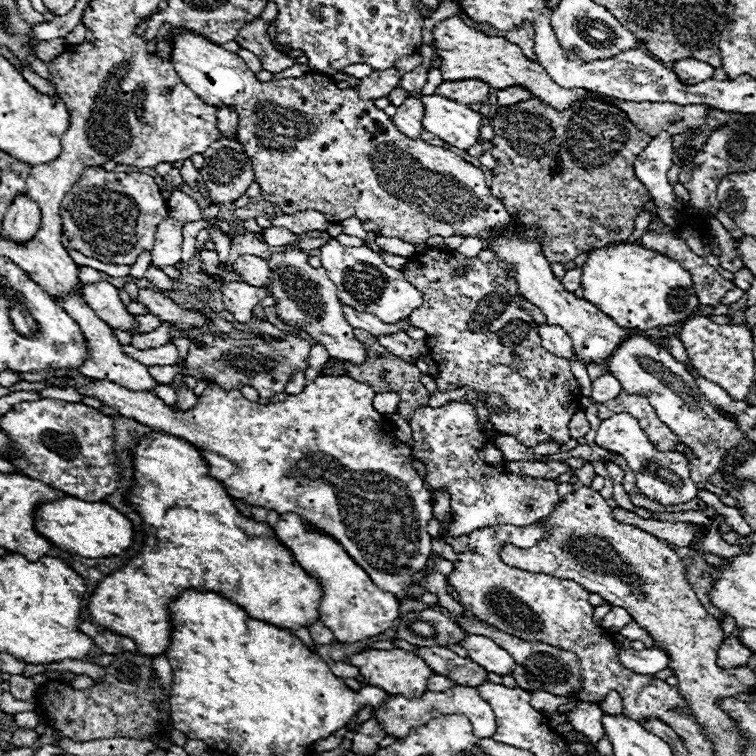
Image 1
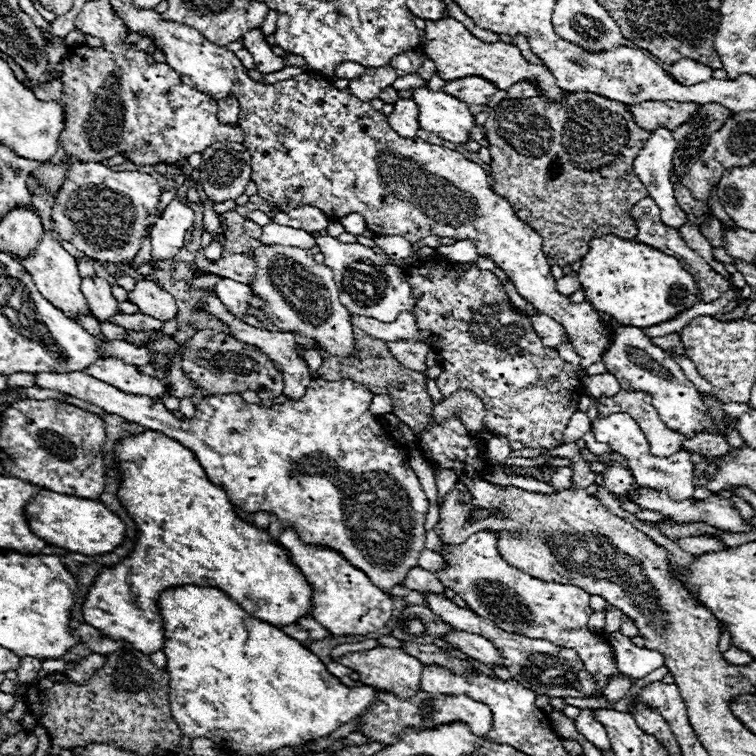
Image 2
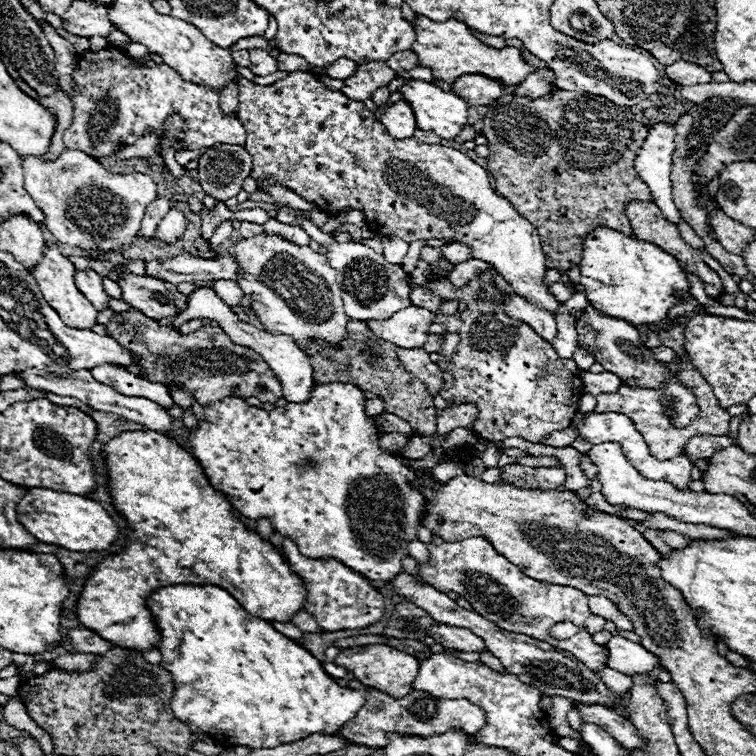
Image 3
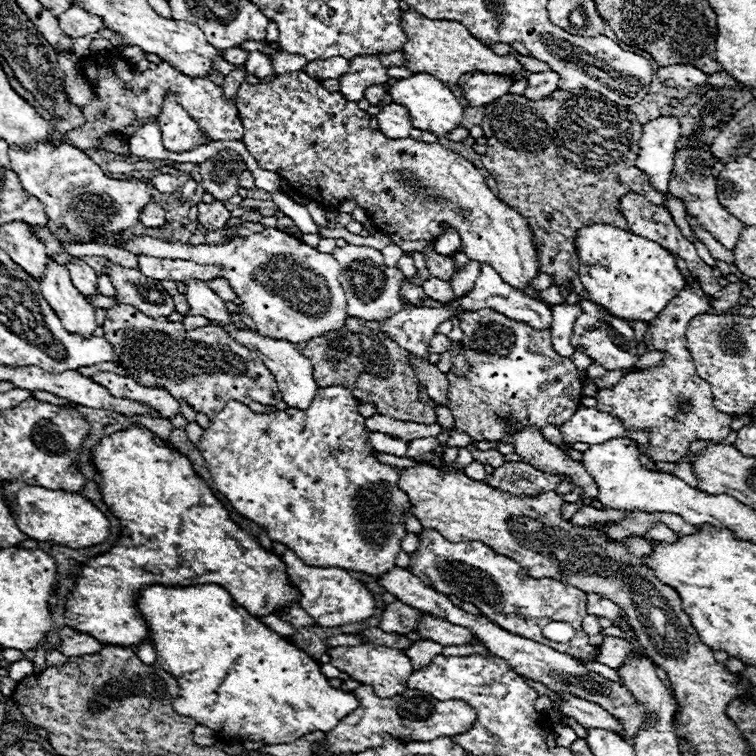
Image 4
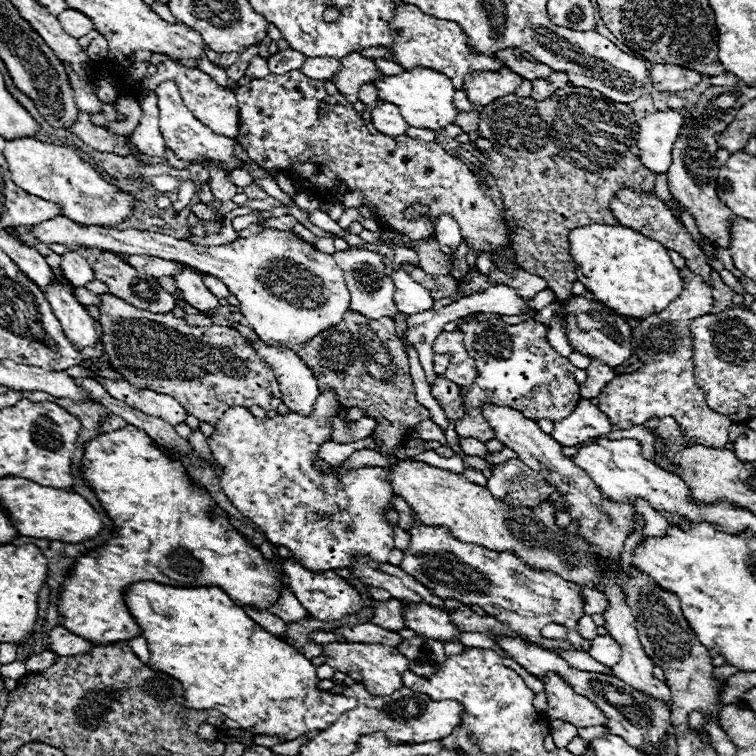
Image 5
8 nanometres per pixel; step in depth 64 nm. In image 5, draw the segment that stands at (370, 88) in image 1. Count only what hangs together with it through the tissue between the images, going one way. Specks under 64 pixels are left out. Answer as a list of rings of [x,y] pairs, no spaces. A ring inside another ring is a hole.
[[[354,52],[350,56],[344,56],[342,68],[332,78],[332,82],[338,86],[338,92],[344,94],[354,104],[358,100],[360,86],[370,84],[370,82],[374,82],[380,76],[384,76],[384,74],[376,68],[372,58],[366,58],[366,56]]]

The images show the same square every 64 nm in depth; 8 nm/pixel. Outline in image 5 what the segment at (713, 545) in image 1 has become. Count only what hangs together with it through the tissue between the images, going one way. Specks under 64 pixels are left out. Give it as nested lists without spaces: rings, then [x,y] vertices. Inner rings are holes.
[[[638,502],[634,504],[634,508],[644,514],[644,520],[646,520],[646,528],[644,528],[644,538],[648,536],[664,536],[666,530],[668,530],[668,522],[656,512],[652,510],[646,502]]]

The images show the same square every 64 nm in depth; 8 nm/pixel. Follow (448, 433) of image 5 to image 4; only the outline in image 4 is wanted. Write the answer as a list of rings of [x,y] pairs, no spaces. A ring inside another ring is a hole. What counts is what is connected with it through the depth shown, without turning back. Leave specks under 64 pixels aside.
[[[437,404],[436,415],[438,418],[437,423],[451,433],[455,428],[455,419],[451,410],[446,406]]]

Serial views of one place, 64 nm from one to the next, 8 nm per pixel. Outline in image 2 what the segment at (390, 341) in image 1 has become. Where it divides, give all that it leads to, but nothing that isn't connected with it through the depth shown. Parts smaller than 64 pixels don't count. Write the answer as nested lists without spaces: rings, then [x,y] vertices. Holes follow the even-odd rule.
[[[396,340],[396,342],[388,342],[388,348],[392,352],[392,356],[396,356],[396,360],[400,360],[400,364],[404,364],[406,368],[412,368],[416,372],[424,372],[428,366],[424,364],[426,354],[430,352],[430,346],[422,340]]]

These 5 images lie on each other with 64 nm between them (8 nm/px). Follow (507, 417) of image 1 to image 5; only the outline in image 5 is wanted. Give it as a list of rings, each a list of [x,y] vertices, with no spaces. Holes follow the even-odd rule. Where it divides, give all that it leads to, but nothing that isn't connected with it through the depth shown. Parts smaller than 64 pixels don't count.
[[[468,318],[460,324],[464,332],[464,344],[468,354],[476,364],[474,384],[468,388],[460,388],[466,416],[456,422],[456,434],[462,438],[478,438],[480,442],[488,442],[494,436],[492,426],[482,414],[482,404],[508,406],[522,412],[530,420],[564,420],[574,412],[580,402],[580,384],[574,380],[574,372],[578,370],[572,362],[554,352],[548,344],[548,326],[534,322],[506,324],[500,318],[478,320]]]

